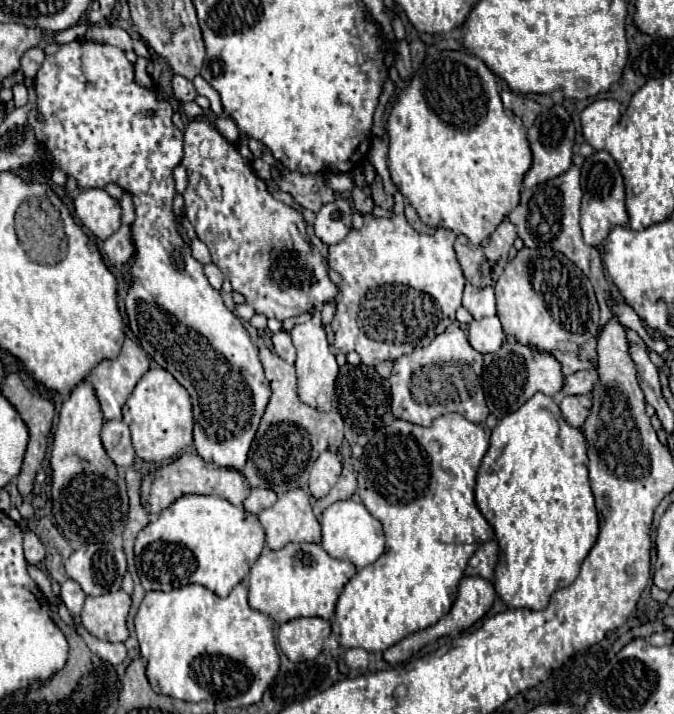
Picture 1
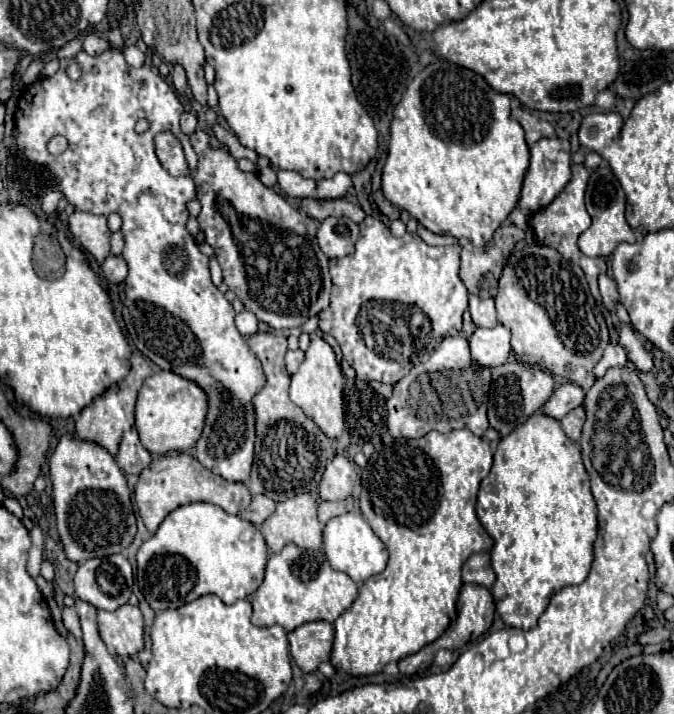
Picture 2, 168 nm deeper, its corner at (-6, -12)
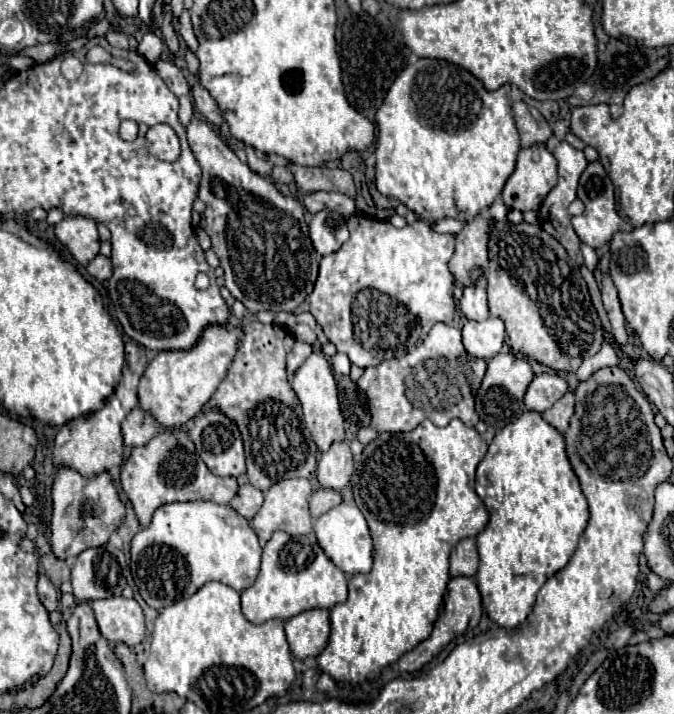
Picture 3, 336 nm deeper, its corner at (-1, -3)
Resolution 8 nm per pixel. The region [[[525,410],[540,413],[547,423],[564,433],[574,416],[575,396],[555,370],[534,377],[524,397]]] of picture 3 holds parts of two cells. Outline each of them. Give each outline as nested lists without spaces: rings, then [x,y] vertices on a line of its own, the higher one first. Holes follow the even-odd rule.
[[[555,370],[538,374],[525,393],[525,410],[540,414],[550,410],[568,390],[568,383]]]
[[[569,389],[566,395],[563,395],[557,403],[554,403],[554,406],[550,407],[550,410],[544,411],[541,415],[552,427],[556,427],[560,433],[564,433],[570,425],[574,411],[575,396]]]

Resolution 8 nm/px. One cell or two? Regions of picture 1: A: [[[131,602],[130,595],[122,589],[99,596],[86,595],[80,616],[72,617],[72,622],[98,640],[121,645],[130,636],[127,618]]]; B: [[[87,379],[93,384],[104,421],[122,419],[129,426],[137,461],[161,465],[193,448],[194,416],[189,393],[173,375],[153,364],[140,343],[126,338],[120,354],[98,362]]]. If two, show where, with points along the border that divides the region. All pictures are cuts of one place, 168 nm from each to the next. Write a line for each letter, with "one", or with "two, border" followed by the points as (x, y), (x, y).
A: one
B: two, border (153, 364), (130, 392), (121, 408), (122, 418)

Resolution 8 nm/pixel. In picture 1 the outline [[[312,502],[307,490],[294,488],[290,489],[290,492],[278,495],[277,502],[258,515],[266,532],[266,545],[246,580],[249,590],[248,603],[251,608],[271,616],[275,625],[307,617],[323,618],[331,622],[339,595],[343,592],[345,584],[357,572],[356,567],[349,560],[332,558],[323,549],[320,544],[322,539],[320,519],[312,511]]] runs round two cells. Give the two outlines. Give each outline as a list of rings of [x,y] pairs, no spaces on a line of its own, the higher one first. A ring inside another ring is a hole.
[[[302,488],[290,489],[290,492],[278,495],[277,502],[258,515],[266,532],[265,548],[277,550],[289,543],[319,544],[322,539],[322,528],[320,519],[312,511],[312,502],[310,493]]]
[[[289,543],[284,548],[265,548],[247,577],[251,608],[271,616],[275,625],[297,618],[316,617],[332,621],[339,595],[357,572],[349,560],[332,558],[315,543]]]

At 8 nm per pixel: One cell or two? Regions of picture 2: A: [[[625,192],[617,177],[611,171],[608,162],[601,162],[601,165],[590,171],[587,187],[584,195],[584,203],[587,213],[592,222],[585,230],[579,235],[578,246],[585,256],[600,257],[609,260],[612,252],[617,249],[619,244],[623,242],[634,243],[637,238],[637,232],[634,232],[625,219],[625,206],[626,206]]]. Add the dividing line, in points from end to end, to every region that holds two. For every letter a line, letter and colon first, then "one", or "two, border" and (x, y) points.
A: one

